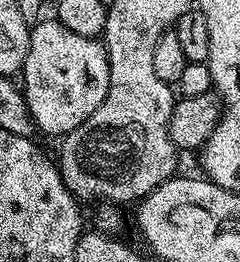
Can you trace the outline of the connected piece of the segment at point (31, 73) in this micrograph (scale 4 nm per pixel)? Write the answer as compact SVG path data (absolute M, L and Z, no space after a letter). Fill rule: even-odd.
M55 18L46 19L37 22L30 31L30 45L22 68L22 94L35 130L63 137L78 129L78 125L82 125L82 121L102 105L108 88L108 52L99 38L87 39L78 33L70 33L70 29L63 27Z

